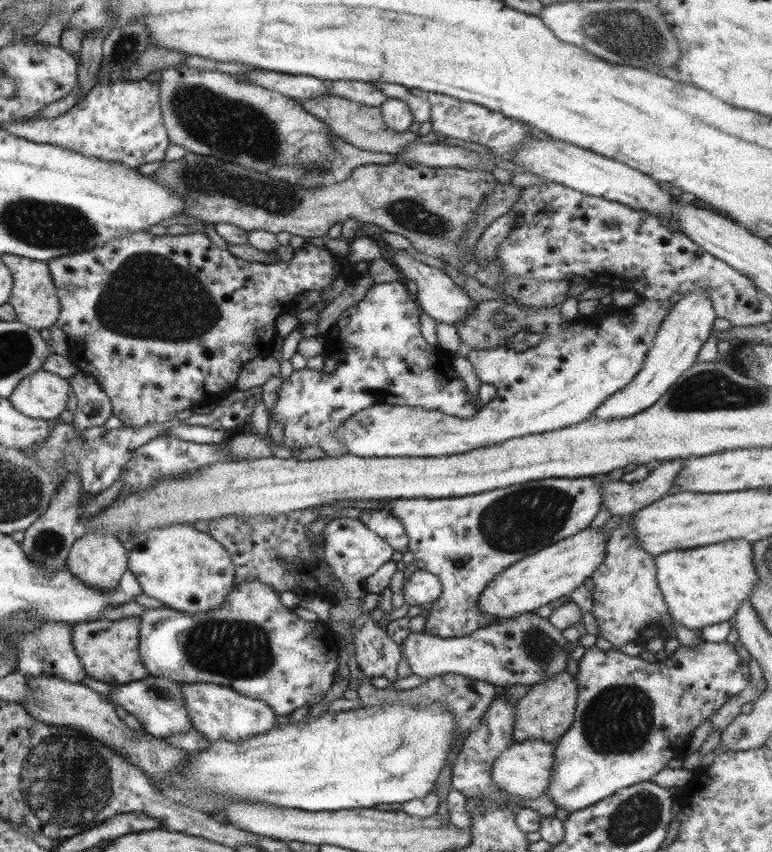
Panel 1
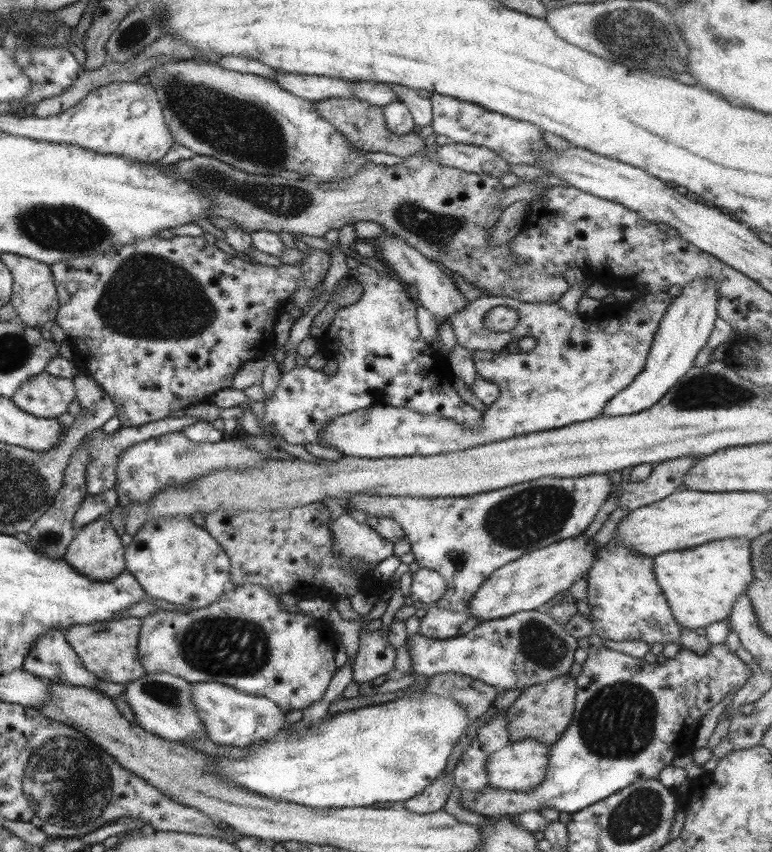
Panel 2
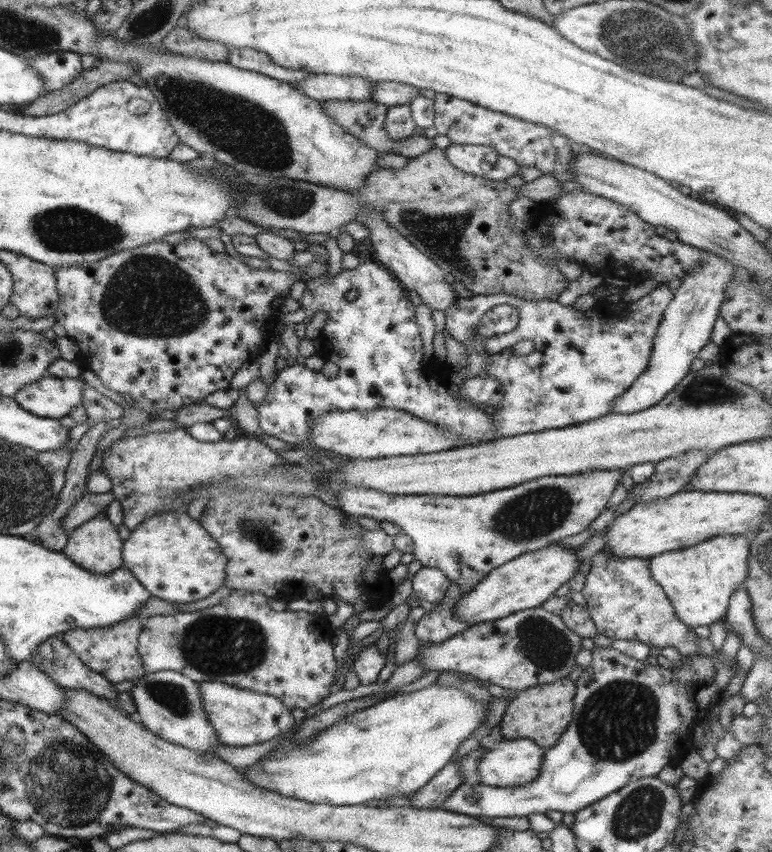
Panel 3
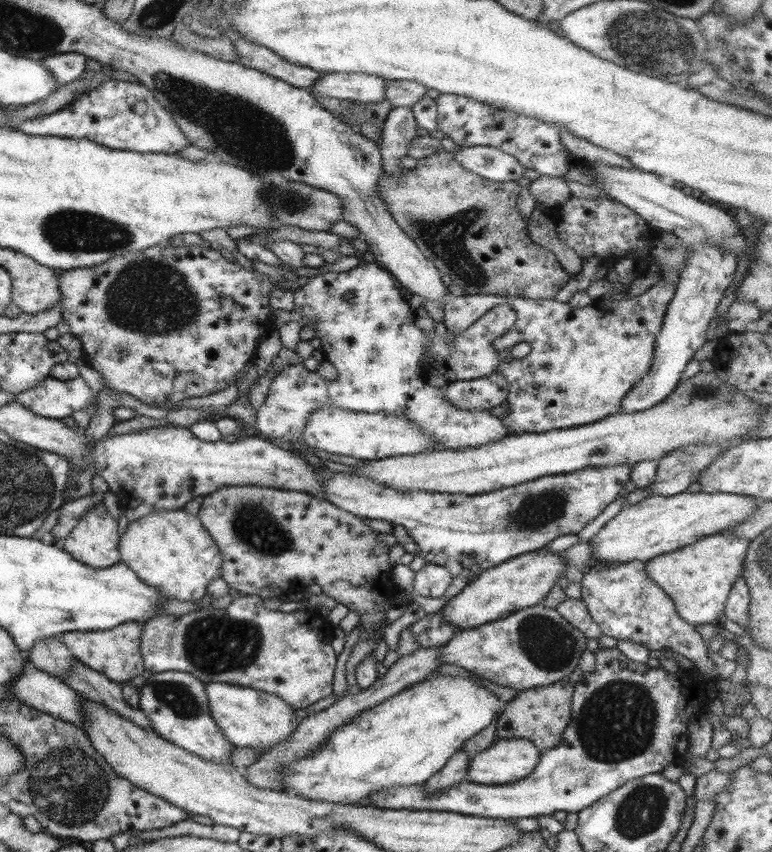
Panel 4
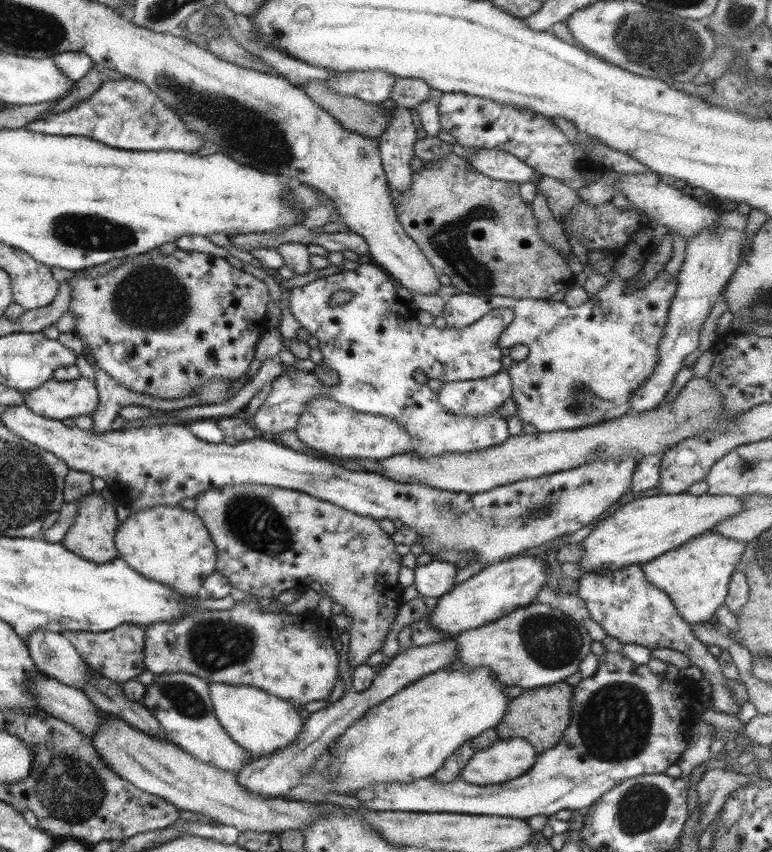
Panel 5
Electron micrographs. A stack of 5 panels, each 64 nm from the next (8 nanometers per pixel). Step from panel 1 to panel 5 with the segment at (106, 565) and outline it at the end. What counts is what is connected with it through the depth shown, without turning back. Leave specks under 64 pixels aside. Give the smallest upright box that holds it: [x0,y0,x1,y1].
[60,493,119,564]

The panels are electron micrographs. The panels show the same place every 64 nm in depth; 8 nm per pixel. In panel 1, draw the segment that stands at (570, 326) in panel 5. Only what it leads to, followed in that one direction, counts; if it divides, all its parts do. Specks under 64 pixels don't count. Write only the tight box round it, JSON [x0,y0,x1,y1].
[334,298,672,459]

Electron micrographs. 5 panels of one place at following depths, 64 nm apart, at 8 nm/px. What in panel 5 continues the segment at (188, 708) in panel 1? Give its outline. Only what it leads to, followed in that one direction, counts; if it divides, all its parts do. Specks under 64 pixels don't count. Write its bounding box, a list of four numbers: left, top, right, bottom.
[208,683,302,760]

